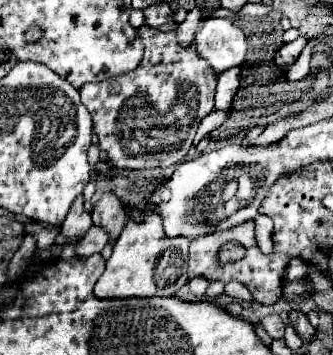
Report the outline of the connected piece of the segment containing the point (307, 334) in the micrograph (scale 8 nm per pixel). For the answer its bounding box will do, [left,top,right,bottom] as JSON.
[295,311,315,339]

